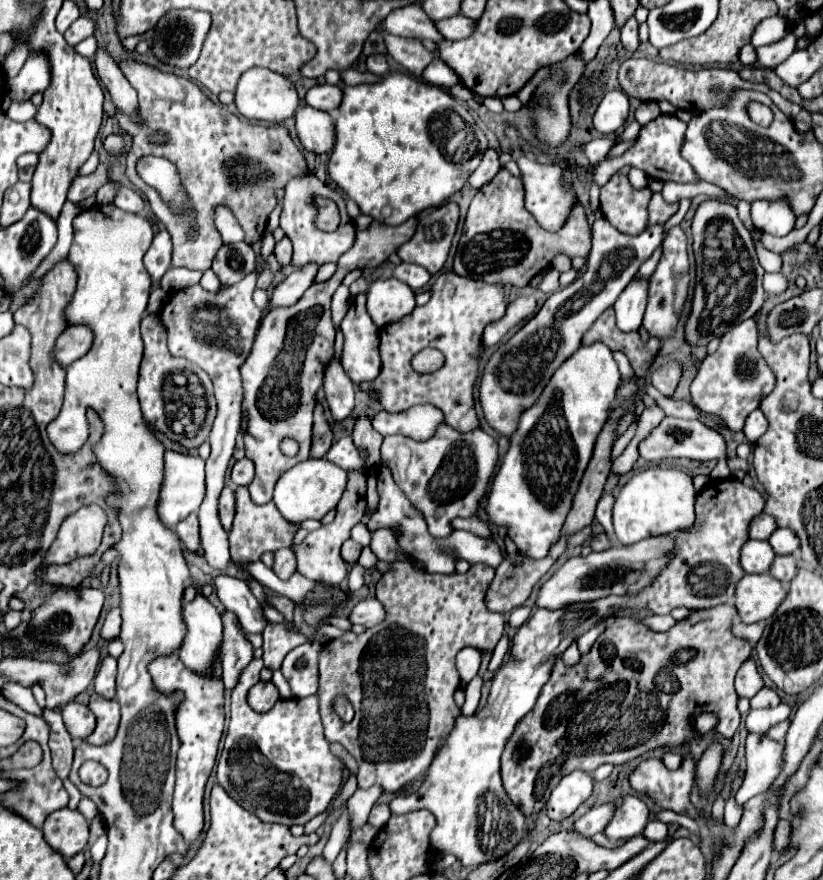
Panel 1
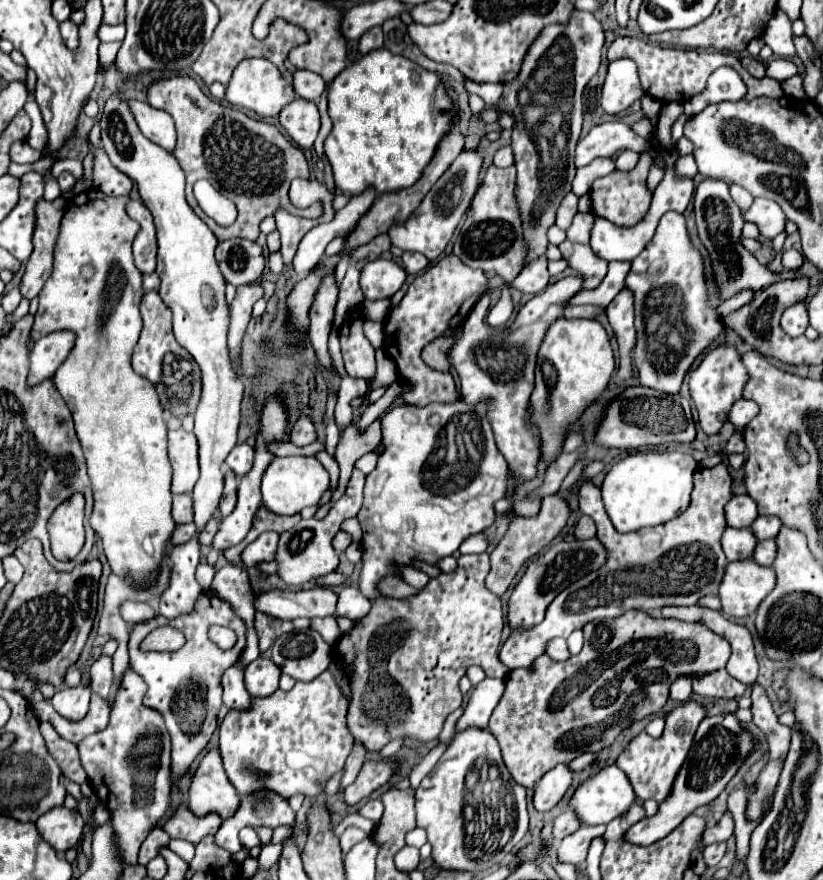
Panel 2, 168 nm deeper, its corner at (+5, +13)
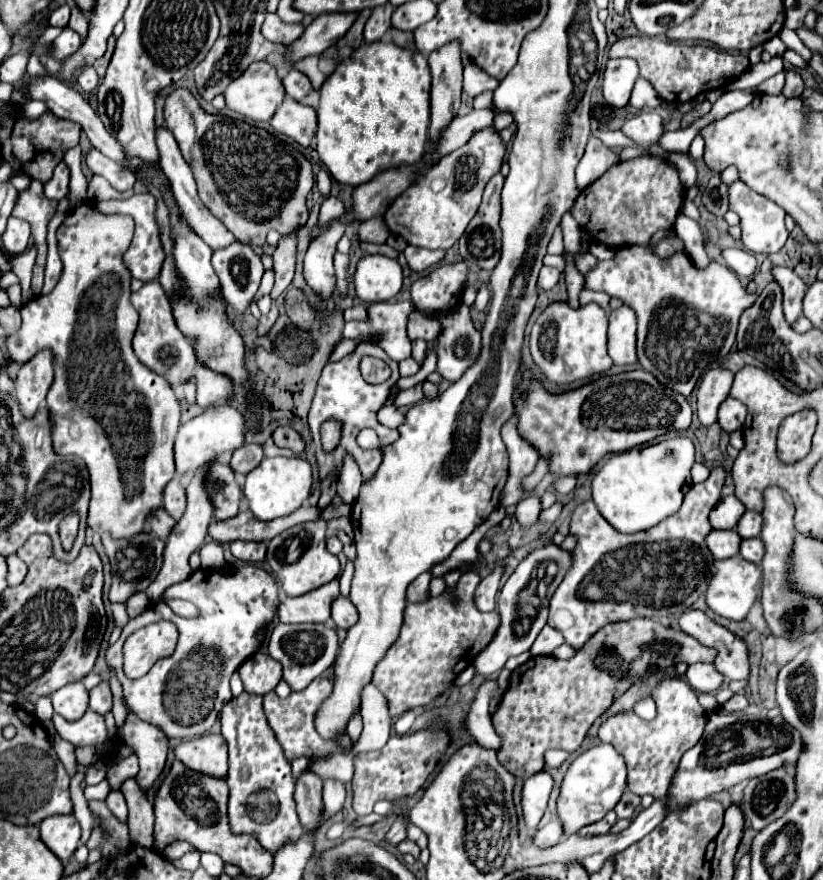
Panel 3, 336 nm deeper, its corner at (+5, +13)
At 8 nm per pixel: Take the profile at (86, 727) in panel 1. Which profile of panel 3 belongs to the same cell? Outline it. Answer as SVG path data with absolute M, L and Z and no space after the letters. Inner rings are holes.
M69 683L67 687L61 687L51 695L53 709L67 721L79 719L87 711L89 695L87 689L81 683Z

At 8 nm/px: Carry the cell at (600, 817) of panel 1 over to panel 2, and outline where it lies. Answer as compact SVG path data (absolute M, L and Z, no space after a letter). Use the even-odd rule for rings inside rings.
M565 811L565 813L561 813L561 815L555 819L553 839L561 841L561 839L565 839L567 835L575 833L579 827L581 827L581 823L575 819L575 815L571 815L571 811Z

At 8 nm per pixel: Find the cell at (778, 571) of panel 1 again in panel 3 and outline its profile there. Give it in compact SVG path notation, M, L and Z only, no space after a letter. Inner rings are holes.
M759 537L745 539L741 543L741 557L751 561L751 563L761 563L761 559L763 559L763 541Z

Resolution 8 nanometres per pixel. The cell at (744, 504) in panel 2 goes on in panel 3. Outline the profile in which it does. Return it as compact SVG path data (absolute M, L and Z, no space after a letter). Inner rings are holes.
M733 495L723 497L719 501L719 507L715 507L709 515L713 529L735 529L735 523L739 523L739 515L743 515L745 507L735 499Z

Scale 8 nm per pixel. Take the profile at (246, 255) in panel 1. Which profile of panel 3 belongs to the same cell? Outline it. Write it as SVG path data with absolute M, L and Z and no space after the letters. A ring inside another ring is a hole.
M235 241L213 251L211 261L227 303L235 309L235 313L243 313L253 301L265 271L261 257L255 255L249 245Z

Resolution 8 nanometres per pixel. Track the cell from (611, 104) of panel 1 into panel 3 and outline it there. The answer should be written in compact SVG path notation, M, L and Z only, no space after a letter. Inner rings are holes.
M609 59L603 75L605 101L613 107L625 107L629 103L637 79L639 79L639 67L635 59Z

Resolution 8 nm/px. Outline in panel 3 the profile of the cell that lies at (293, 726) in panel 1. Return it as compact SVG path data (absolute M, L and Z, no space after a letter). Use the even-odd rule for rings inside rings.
M321 675L319 679L313 679L303 691L293 691L287 699L279 699L275 691L263 697L267 723L273 729L279 745L283 747L283 753L289 763L293 763L297 757L307 757L309 761L317 761L323 759L323 755L331 755L335 751L347 751L353 747L349 735L345 733L327 741L315 731L315 715L319 713L319 707L323 705L323 699L327 699L327 695L331 695L331 683L327 681L327 677Z

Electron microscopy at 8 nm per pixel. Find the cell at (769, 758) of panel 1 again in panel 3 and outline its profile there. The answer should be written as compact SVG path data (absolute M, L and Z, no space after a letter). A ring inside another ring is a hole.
M701 693L699 695L699 703L707 711L707 715L711 715L711 713L715 713L719 709L719 703L717 703L715 695L709 695L709 693Z

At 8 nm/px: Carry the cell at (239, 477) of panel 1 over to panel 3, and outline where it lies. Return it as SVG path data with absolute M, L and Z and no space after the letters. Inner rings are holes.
M243 443L239 449L233 451L231 469L239 475L247 475L263 461L263 447L257 443Z

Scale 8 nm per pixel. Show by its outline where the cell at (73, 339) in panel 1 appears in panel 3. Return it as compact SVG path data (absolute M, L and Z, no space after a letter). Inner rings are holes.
M39 351L21 365L15 379L15 397L21 405L21 413L31 417L39 405L43 405L45 395L53 381L53 359L51 351Z

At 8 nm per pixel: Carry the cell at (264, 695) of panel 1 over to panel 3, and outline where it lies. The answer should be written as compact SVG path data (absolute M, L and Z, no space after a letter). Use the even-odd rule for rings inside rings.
M257 651L239 667L239 675L247 693L265 695L281 681L281 663L271 659L267 653Z

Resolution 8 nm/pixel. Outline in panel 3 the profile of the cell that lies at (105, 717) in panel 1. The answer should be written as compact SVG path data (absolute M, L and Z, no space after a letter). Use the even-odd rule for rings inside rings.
M87 711L79 721L65 721L61 715L53 715L55 731L73 743L75 747L97 747L107 739L107 727L103 715L95 711Z

